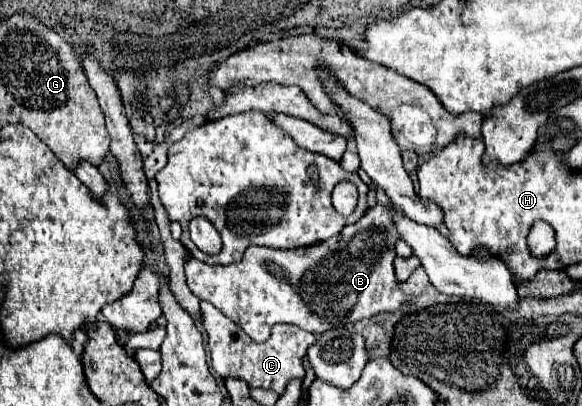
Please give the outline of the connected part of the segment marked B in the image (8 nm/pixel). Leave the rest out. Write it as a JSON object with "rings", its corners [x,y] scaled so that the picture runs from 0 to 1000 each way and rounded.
{"rings":[[[648,500],[613,549],[589,559],[589,569],[565,594],[497,618],[431,603],[424,608],[418,638],[397,653],[356,653],[328,633],[318,648],[318,682],[332,727],[366,746],[376,766],[400,786],[438,845],[452,845],[462,830],[466,805],[476,796],[500,796],[524,815],[534,815],[538,825],[552,825],[562,810],[593,805],[596,796],[613,796],[658,766],[679,766],[692,741],[699,741],[675,667],[682,589],[686,579],[679,569],[679,554],[672,549],[672,530],[665,530],[665,510],[651,510]]]}

